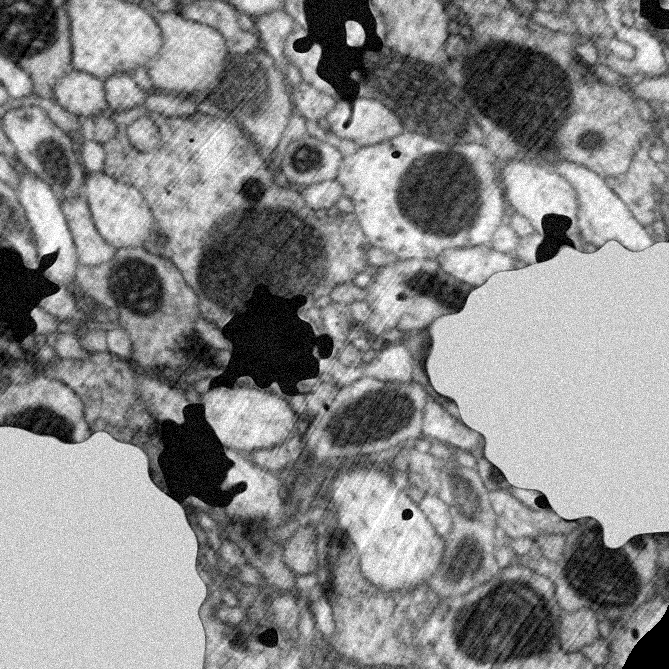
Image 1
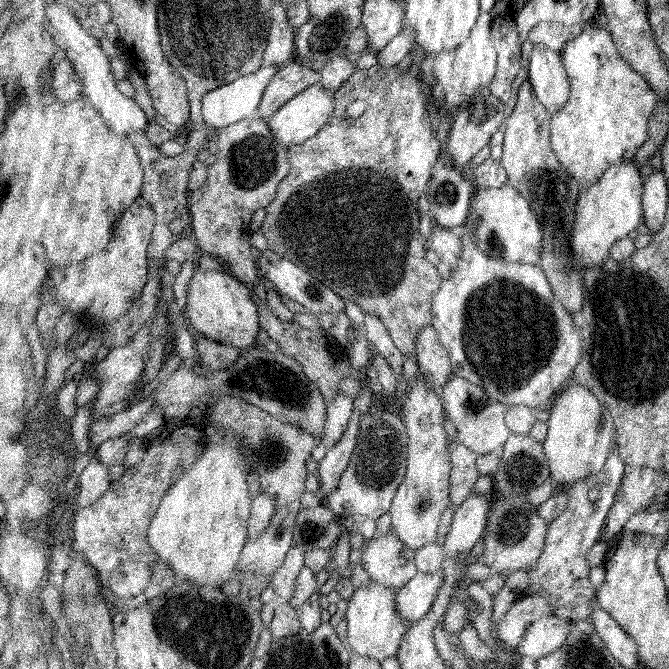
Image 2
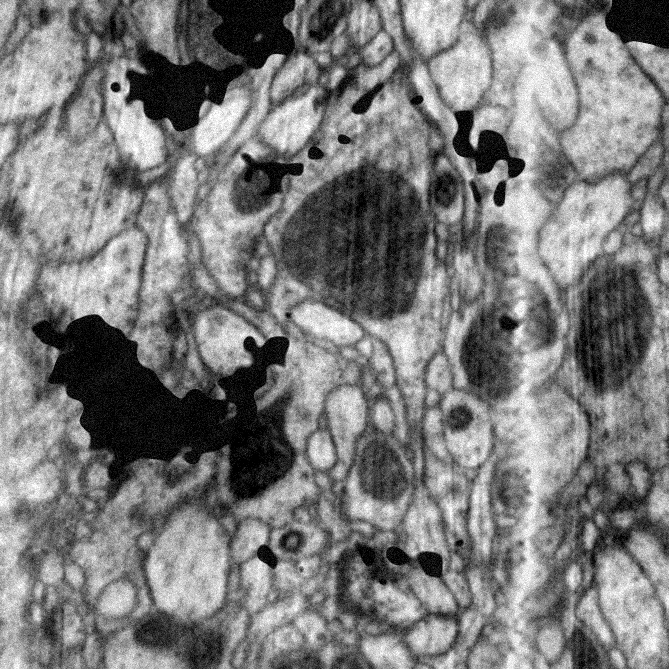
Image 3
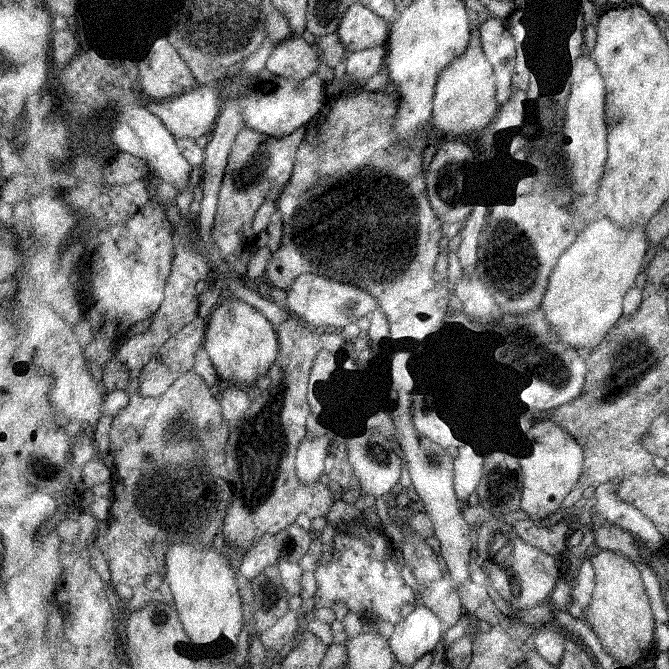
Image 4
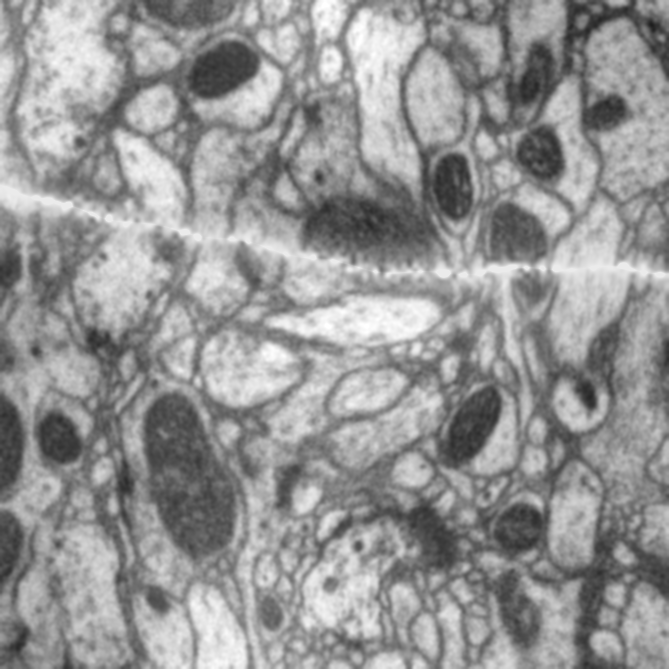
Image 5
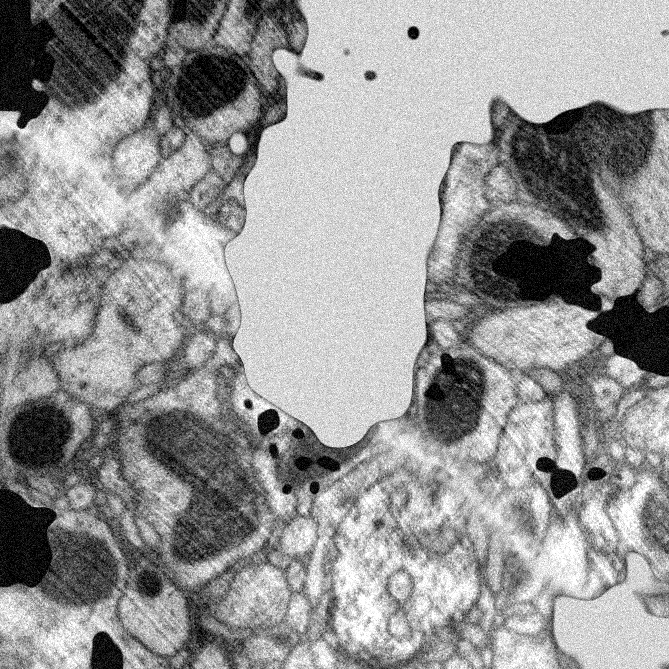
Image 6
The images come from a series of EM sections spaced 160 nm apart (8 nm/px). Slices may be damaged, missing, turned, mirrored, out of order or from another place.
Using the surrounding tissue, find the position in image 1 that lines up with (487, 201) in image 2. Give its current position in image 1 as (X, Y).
(335, 130)

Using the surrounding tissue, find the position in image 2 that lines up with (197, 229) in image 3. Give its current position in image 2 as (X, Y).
(195, 210)

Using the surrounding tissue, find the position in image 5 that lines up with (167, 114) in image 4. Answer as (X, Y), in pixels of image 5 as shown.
(142, 101)

